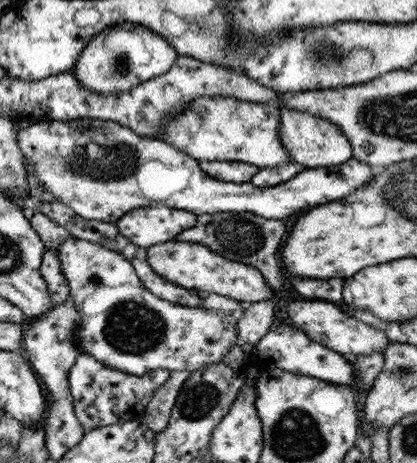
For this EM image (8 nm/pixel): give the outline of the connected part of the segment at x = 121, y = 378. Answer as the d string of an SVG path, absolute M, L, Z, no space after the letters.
M81 352L67 373L75 418L84 431L105 425L120 425L135 419L140 420L153 390L169 378L169 373L167 369L156 369L150 374L135 376L105 366L101 361Z

